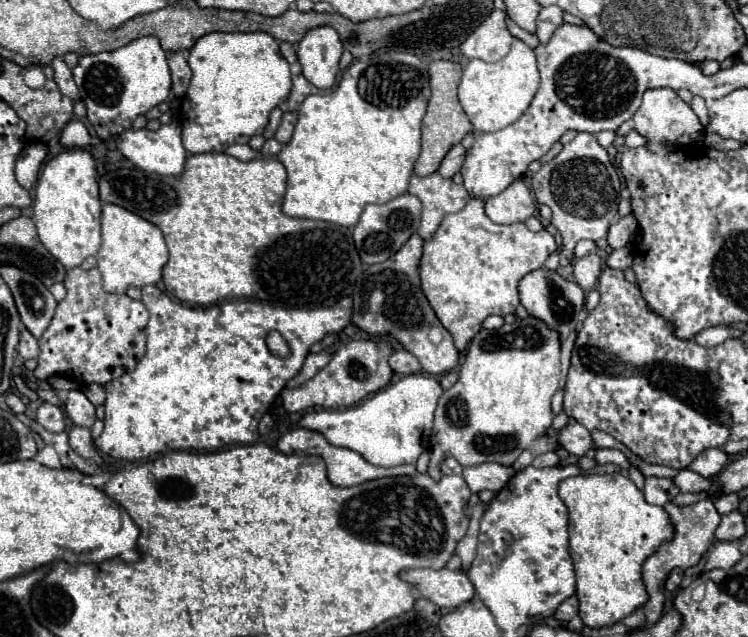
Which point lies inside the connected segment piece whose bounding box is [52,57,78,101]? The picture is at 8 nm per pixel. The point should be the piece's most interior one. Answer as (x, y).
(62, 75)

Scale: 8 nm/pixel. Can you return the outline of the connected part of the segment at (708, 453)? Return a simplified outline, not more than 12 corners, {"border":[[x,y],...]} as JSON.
{"border":[[706,449],[688,465],[704,477],[716,475],[726,465],[722,449]]}

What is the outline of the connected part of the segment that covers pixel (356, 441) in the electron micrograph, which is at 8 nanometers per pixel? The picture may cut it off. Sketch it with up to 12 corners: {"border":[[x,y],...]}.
{"border":[[414,373],[298,427],[378,467],[428,449],[442,389]]}

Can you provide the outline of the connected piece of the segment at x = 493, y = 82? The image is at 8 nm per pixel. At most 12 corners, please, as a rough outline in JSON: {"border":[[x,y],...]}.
{"border":[[522,41],[496,63],[472,59],[458,99],[476,131],[500,131],[540,77]]}

